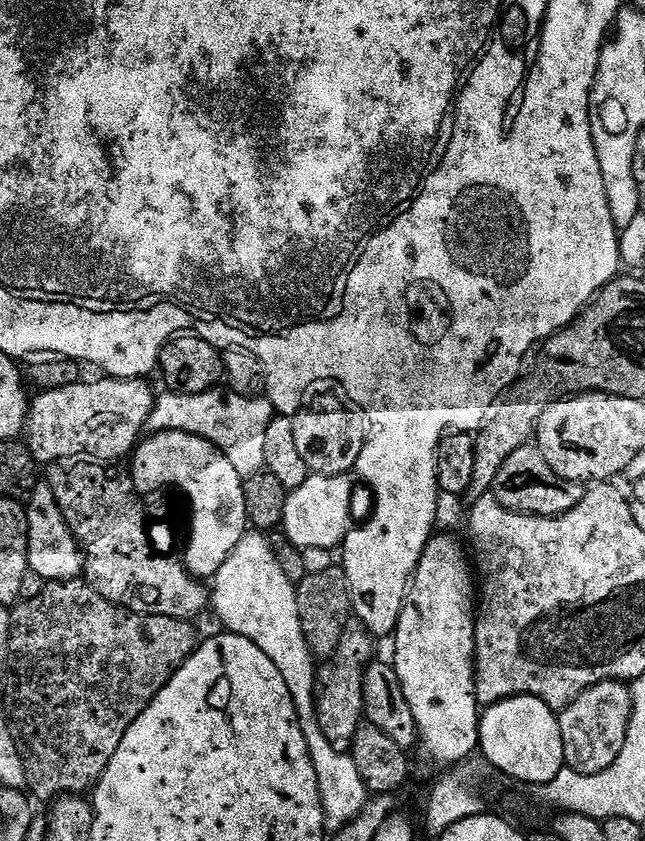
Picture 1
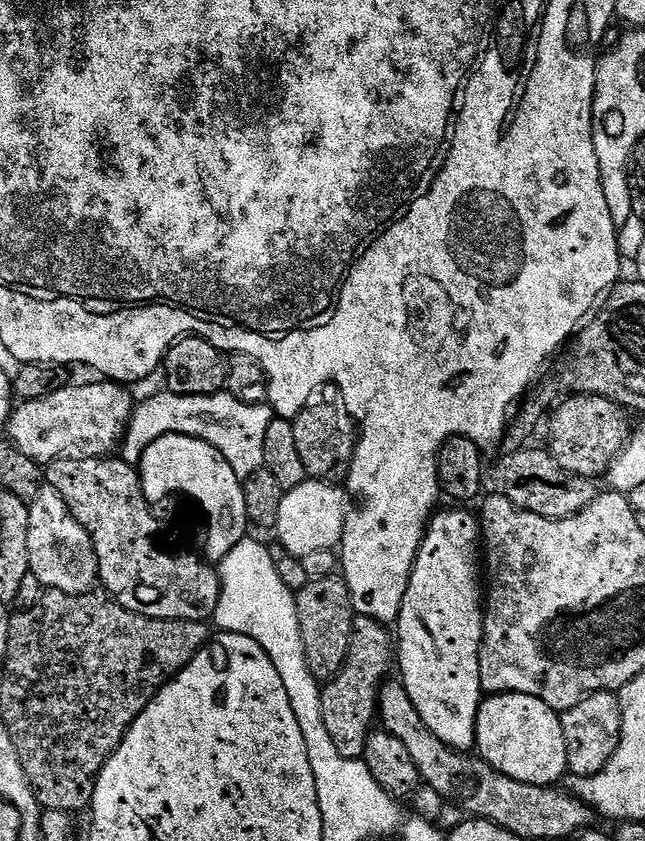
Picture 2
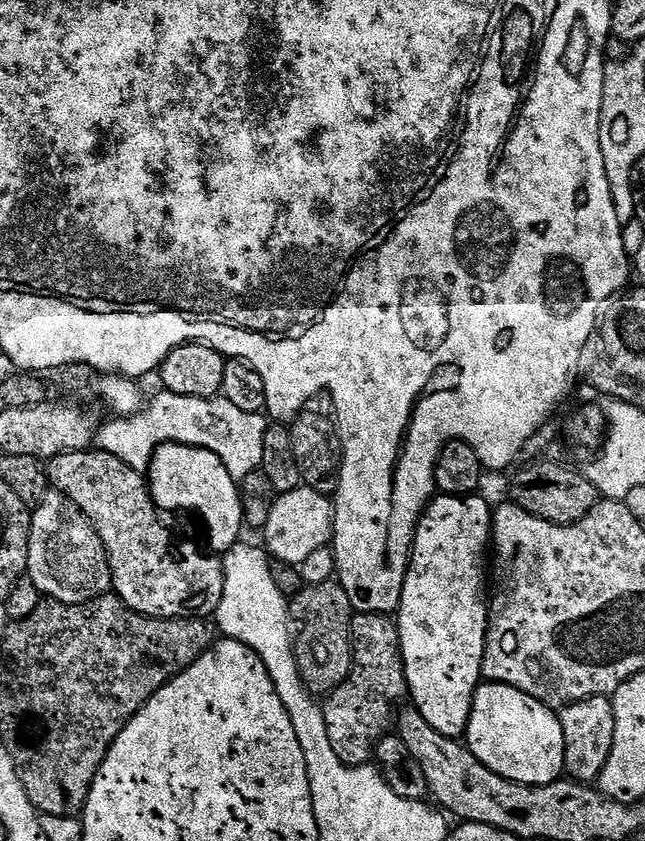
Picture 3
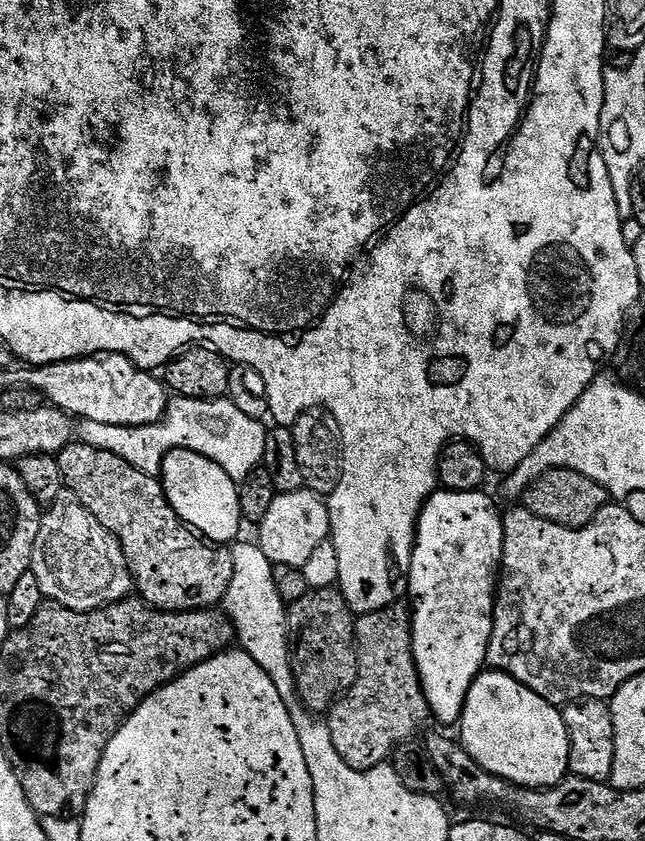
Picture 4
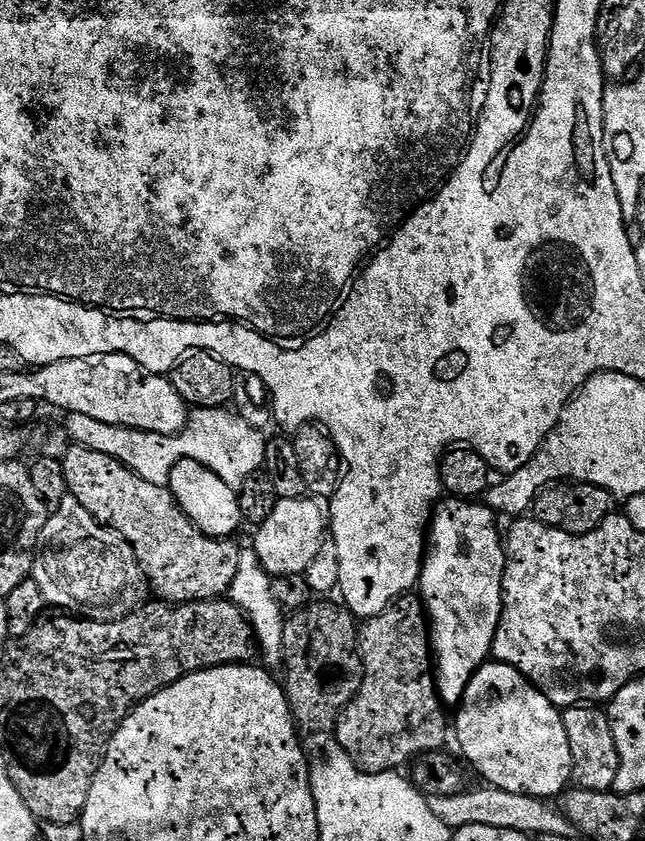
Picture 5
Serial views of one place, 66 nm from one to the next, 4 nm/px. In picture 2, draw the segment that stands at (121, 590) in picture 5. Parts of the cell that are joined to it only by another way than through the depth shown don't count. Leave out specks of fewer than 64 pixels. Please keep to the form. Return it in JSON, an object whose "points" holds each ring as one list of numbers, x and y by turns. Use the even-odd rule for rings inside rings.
{"points":[[47,486,38,490,38,498,34,498,28,504,30,514,30,542,28,543,28,567,31,575,38,578,38,582,48,590,62,590,71,596,82,596,85,592,91,592,97,587,100,571,98,570,98,558,94,550,94,542,88,531,76,521,74,514,66,506,62,494,58,490]]}

